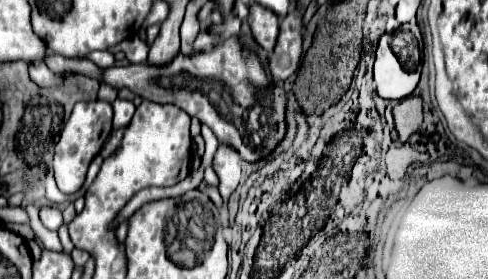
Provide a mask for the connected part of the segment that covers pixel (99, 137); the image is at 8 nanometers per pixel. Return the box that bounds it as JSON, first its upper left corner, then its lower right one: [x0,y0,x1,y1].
[53,101,113,194]

